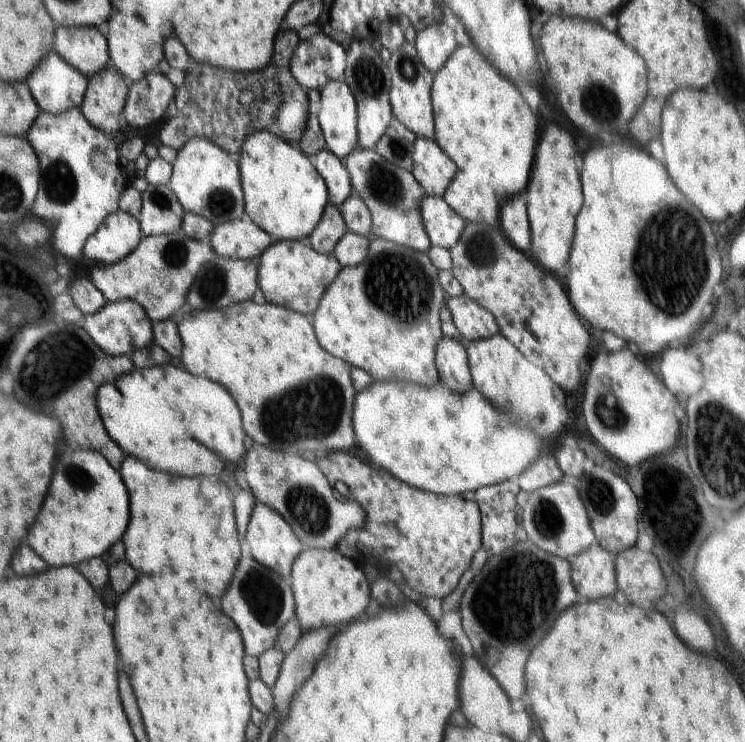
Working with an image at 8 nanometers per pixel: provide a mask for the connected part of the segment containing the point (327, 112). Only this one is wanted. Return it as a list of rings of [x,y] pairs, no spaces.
[[[329,80],[319,91],[319,125],[330,150],[344,162],[358,145],[358,107],[346,81]]]

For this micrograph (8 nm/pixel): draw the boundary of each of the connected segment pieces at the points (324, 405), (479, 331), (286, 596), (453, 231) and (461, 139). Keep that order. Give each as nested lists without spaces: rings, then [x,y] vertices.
[[[253,299],[227,306],[222,310],[192,310],[184,315],[183,320],[177,323],[178,334],[182,340],[182,364],[192,375],[208,376],[210,380],[226,386],[230,390],[230,396],[234,398],[240,409],[241,420],[245,428],[246,436],[259,445],[266,448],[274,448],[275,451],[282,451],[300,455],[302,452],[316,452],[316,450],[348,452],[355,448],[354,428],[352,428],[352,410],[354,410],[354,398],[357,392],[352,384],[350,376],[351,364],[340,360],[340,358],[328,354],[316,338],[310,317],[293,312],[276,304],[258,304]]]
[[[464,293],[448,298],[445,305],[464,341],[487,339],[499,332],[494,315]]]
[[[246,550],[240,557],[228,592],[222,596],[222,610],[240,631],[245,654],[259,656],[277,646],[277,636],[290,619],[295,618],[295,600],[291,585],[278,572],[266,568]]]
[[[425,195],[420,212],[431,246],[442,246],[450,250],[460,238],[465,220],[456,214],[443,197]]]
[[[473,43],[456,46],[444,66],[434,74],[431,101],[434,111],[434,140],[458,170],[465,172],[474,184],[483,189],[492,188],[496,194],[505,194],[508,197],[523,195],[535,159],[534,144],[538,134],[538,122],[532,110],[526,106],[520,90],[512,82],[502,78]]]

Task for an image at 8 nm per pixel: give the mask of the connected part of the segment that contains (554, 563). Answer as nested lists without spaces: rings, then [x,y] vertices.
[[[517,540],[515,546],[504,553],[491,555],[466,586],[460,604],[462,628],[466,633],[467,648],[496,679],[504,694],[516,705],[527,692],[524,666],[534,646],[548,634],[556,618],[568,606],[574,606],[582,598],[573,586],[571,568],[567,559],[540,550],[533,542]]]

